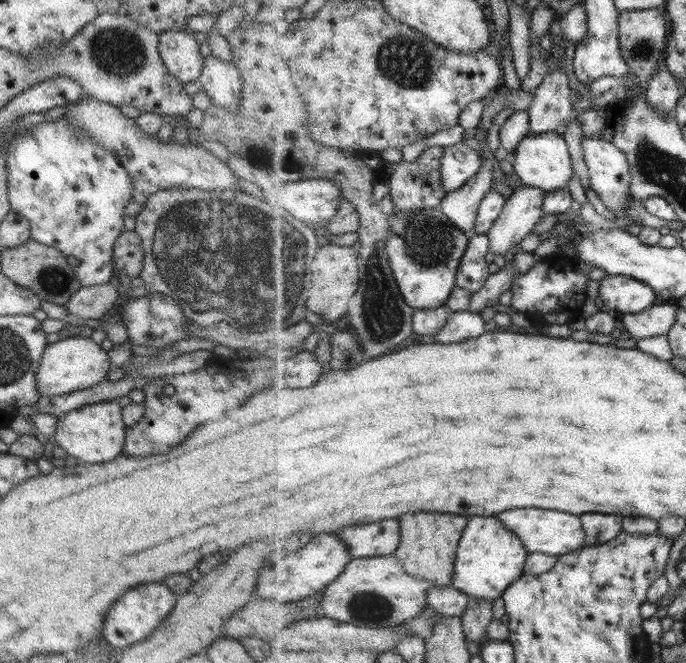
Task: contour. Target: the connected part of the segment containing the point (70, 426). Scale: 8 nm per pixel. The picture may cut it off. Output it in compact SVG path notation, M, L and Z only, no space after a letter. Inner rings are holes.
M116 400L81 406L59 416L56 425L54 444L78 462L109 462L123 452L126 427L122 420L122 408Z

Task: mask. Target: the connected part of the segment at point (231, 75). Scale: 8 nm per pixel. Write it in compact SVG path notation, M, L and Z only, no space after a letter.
M212 55L203 59L199 78L201 91L209 96L212 104L237 112L241 104L241 75L235 65Z

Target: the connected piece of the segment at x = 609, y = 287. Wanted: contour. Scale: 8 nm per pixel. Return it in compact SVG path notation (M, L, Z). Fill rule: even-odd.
M607 275L600 281L603 304L619 314L637 314L657 304L657 293L651 286L631 276Z

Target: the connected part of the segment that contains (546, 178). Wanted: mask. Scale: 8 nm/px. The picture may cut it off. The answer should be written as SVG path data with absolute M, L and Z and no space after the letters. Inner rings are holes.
M556 131L545 134L529 134L515 150L513 168L516 182L522 186L541 188L545 193L553 190L561 190L569 186L569 180L573 178L574 168L571 152L565 136Z

